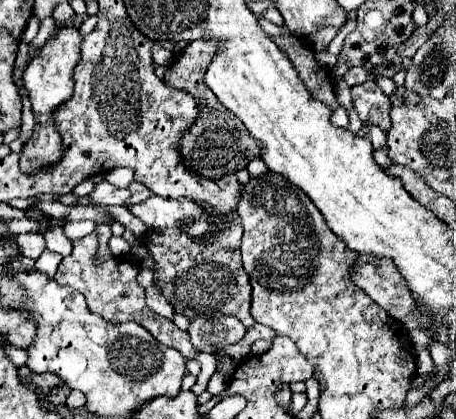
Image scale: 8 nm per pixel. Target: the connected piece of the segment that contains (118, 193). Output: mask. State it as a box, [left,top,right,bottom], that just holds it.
[90,180,130,206]

